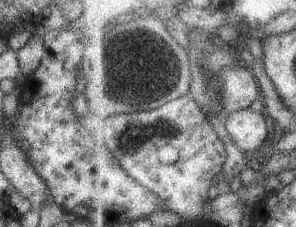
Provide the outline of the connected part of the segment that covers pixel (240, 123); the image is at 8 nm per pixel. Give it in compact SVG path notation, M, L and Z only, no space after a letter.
M251 108L229 114L228 131L246 153L259 150L270 137L266 117Z

